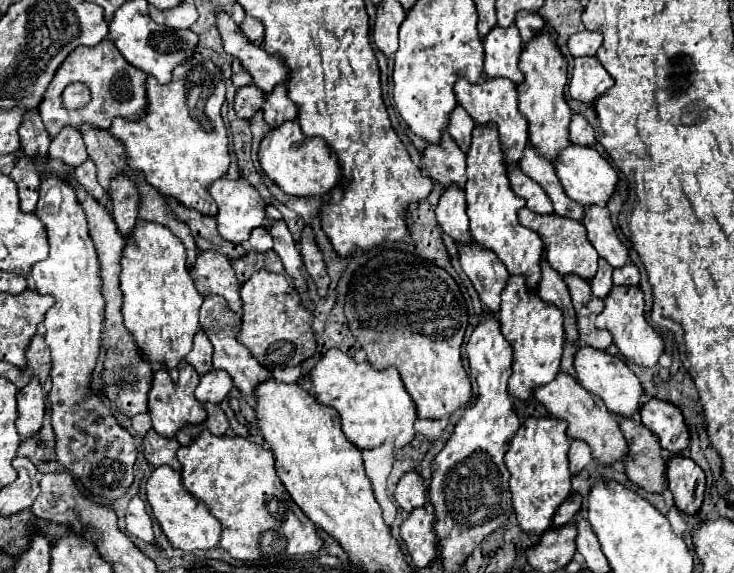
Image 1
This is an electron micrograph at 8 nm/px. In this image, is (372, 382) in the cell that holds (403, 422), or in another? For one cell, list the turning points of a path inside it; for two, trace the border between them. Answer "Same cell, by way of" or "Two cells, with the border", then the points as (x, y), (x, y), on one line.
Same cell, by way of (394, 387)

